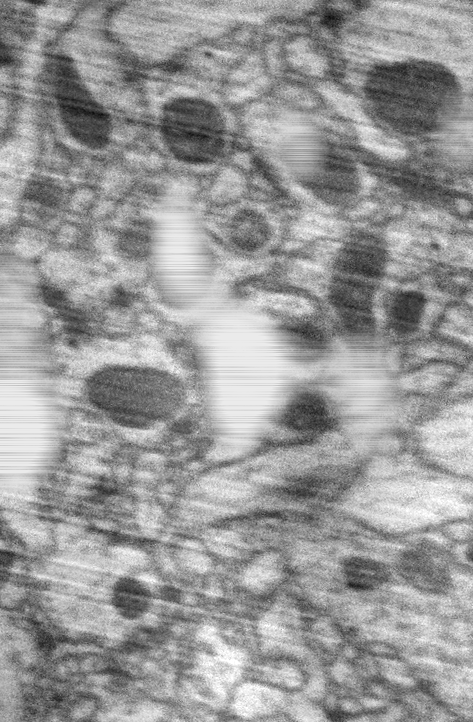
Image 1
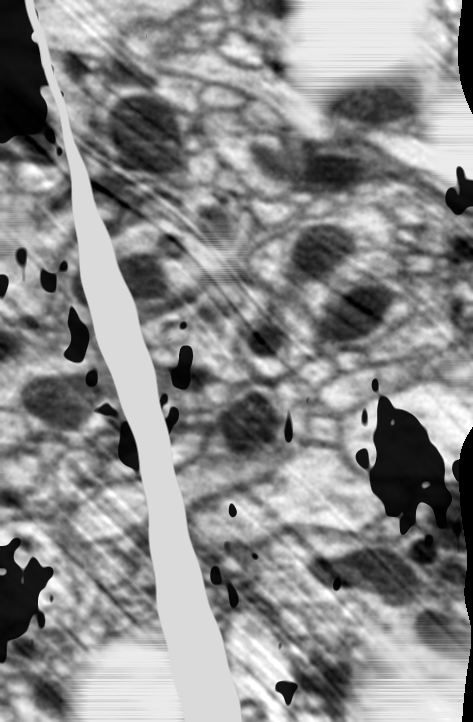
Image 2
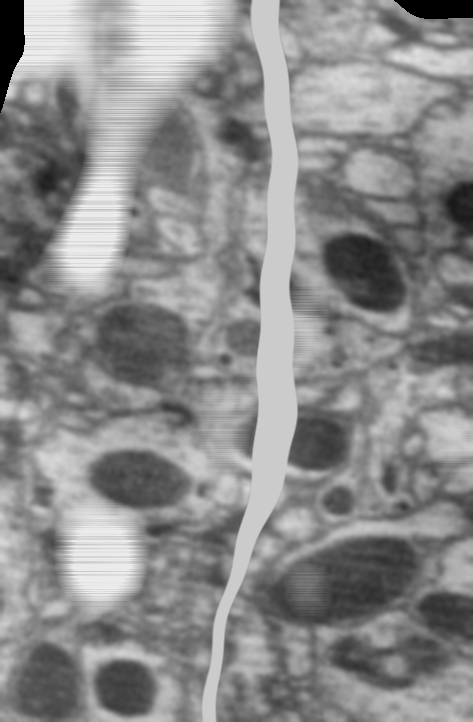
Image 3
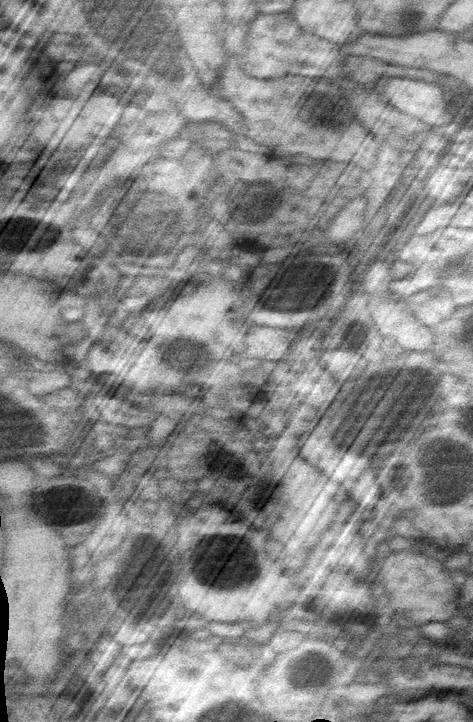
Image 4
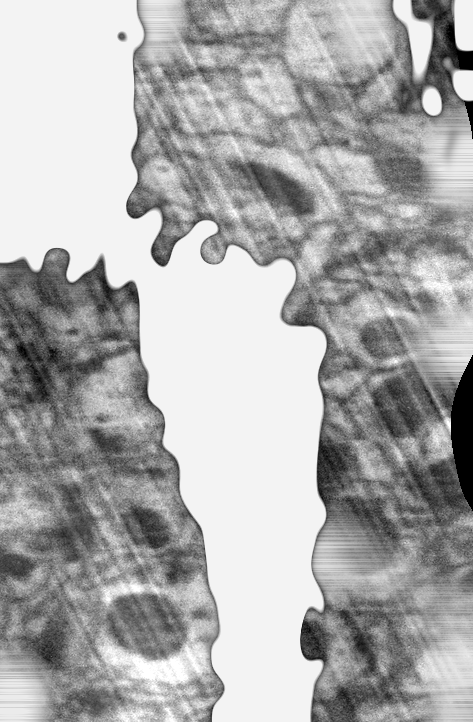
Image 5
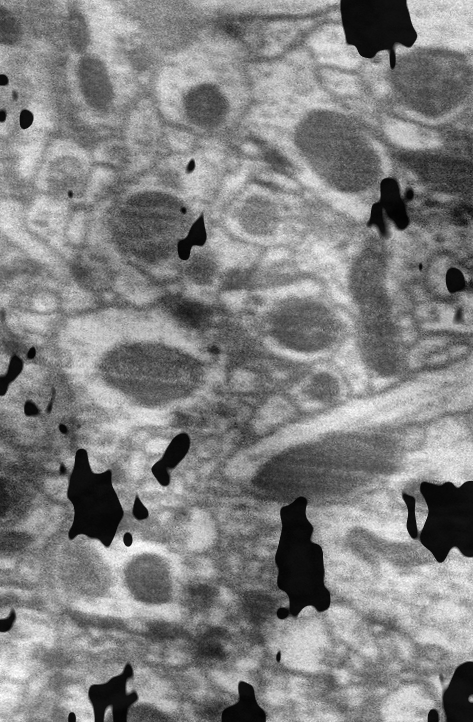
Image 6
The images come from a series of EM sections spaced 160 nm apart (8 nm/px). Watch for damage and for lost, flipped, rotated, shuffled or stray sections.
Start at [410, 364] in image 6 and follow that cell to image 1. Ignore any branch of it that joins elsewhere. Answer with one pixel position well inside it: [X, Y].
[417, 354]

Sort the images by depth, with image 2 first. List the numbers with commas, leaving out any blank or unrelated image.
2, 1, 6, 3, 4, 5

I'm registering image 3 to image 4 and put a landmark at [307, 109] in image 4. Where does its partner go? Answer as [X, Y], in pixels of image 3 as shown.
[351, 267]

